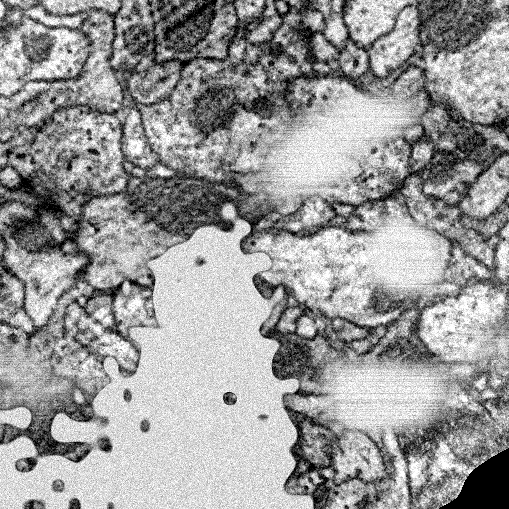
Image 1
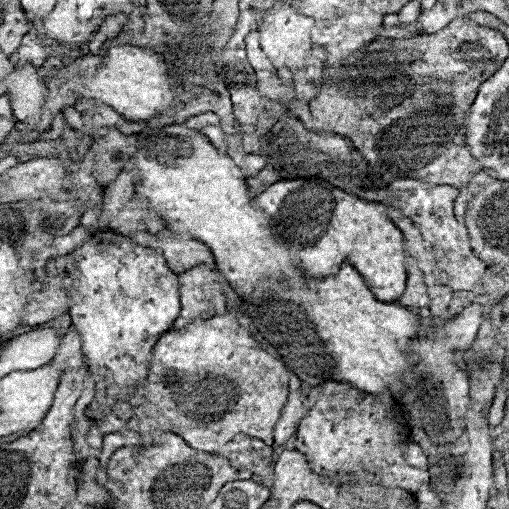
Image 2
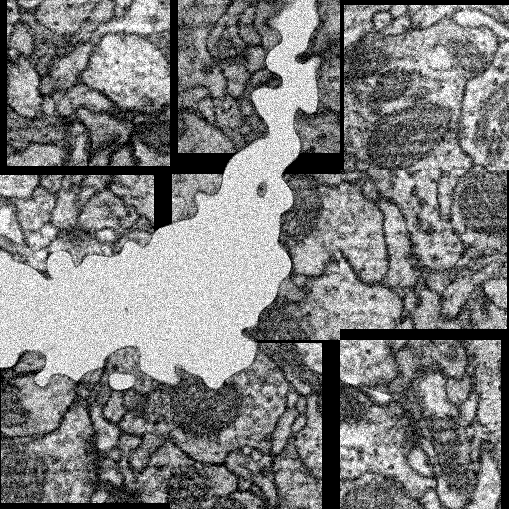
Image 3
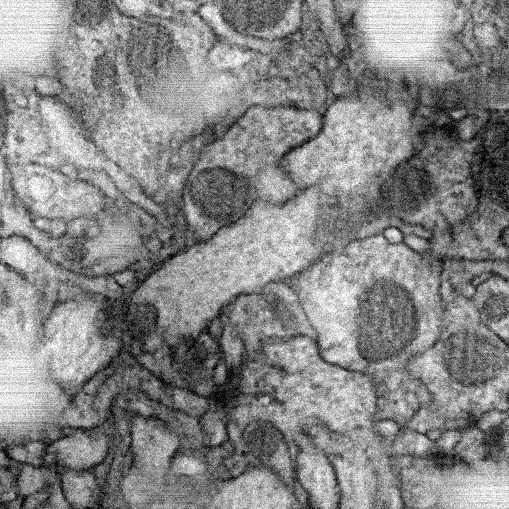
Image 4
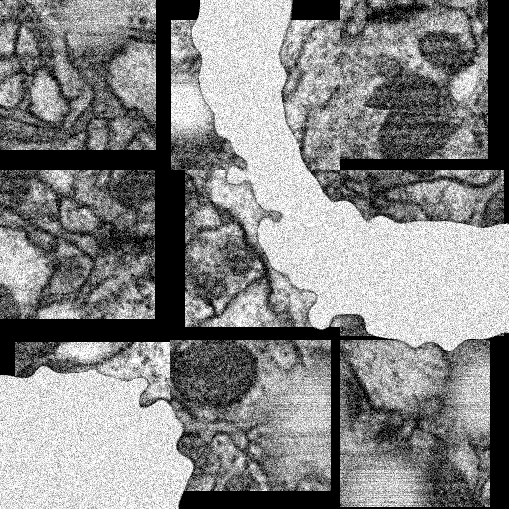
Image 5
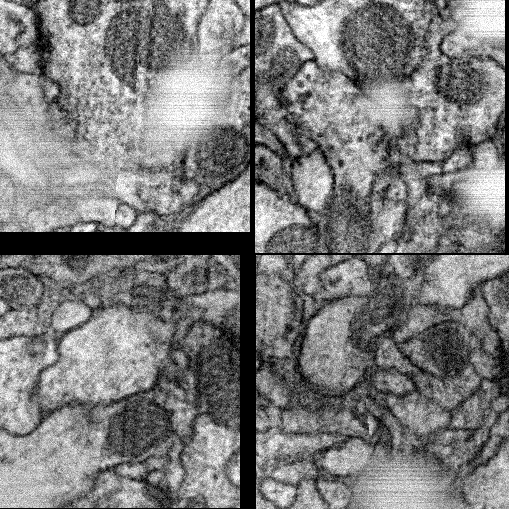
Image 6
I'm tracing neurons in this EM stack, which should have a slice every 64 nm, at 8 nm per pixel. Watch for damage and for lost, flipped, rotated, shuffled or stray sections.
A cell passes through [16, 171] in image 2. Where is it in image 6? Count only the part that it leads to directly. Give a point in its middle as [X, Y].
[423, 416]

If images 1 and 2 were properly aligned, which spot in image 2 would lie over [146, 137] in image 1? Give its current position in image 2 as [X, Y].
[281, 412]

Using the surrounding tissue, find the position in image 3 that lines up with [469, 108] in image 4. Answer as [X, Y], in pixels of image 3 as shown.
[435, 457]

